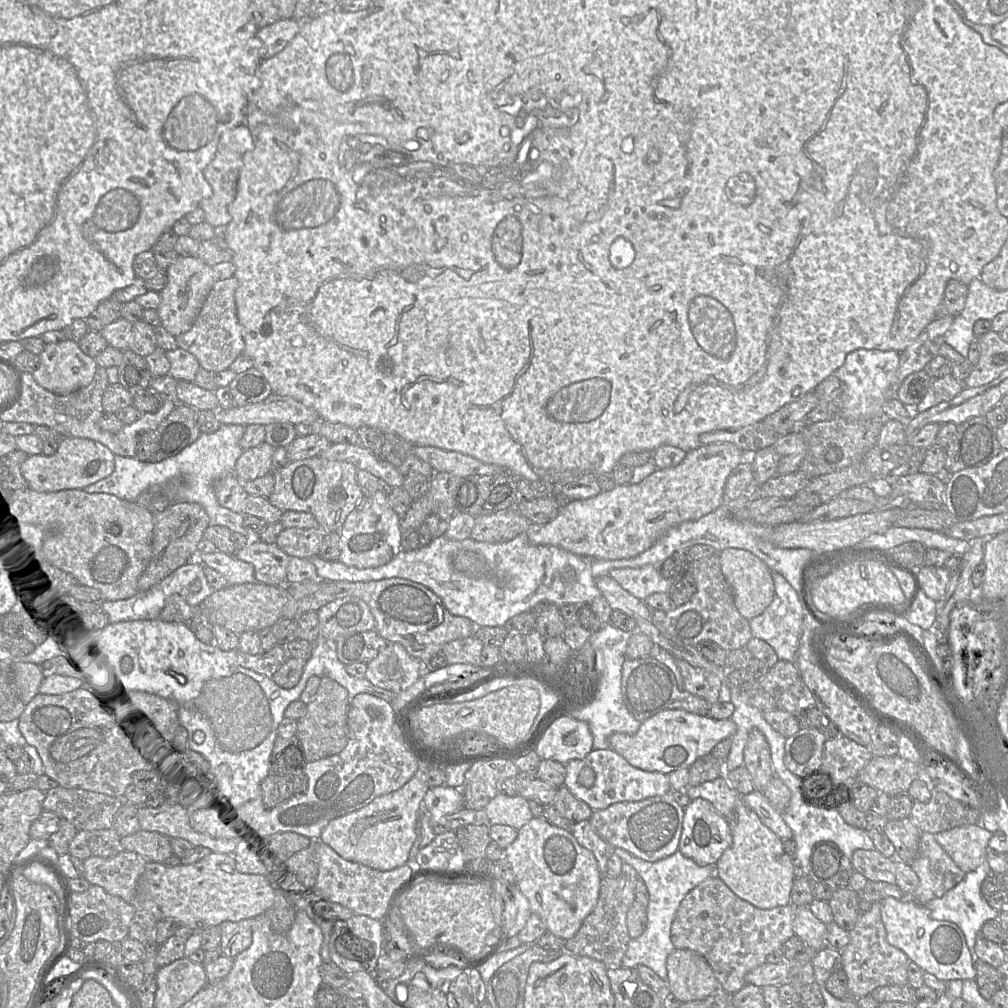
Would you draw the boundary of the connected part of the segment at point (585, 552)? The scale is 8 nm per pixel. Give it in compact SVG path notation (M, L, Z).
M732 443L701 445L688 451L677 466L656 469L640 483L619 485L592 498L567 502L551 521L542 526L532 526L527 532L528 540L532 545L555 546L592 559L634 558L649 549L670 528L697 520L718 508L724 502L723 492L728 476L745 458L745 453Z

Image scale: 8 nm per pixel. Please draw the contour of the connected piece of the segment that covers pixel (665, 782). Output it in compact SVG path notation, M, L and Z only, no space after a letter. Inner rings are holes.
M611 748L592 749L585 758L567 762L565 768L564 786L593 811L605 809L614 803L641 801L654 796L662 796L672 791L668 774L638 769L630 765ZM585 766L590 767L595 773L595 782L591 788L585 788L578 783L578 775Z

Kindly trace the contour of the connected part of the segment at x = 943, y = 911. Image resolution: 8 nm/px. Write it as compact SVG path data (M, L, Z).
M985 861L976 870L966 873L964 879L942 897L927 903L931 918L935 920L950 921L958 925L964 933L968 948L974 954L976 937L982 925L990 919L999 918L999 911L989 906L987 900L981 895L982 882L991 873Z

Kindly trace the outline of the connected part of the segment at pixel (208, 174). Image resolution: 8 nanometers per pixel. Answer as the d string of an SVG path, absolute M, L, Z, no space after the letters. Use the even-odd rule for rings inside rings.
M245 123L228 129L221 135L217 152L213 160L204 170L204 176L212 187L212 196L203 199L199 206L205 213L205 222L216 229L224 229L230 222L229 205L236 196L238 178L243 163L243 155L252 148L252 134Z

